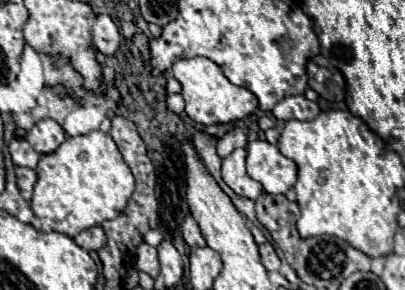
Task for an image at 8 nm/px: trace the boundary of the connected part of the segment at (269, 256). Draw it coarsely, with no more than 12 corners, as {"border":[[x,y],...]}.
{"border":[[269,242],[259,246],[269,272],[279,268],[279,256]]}

